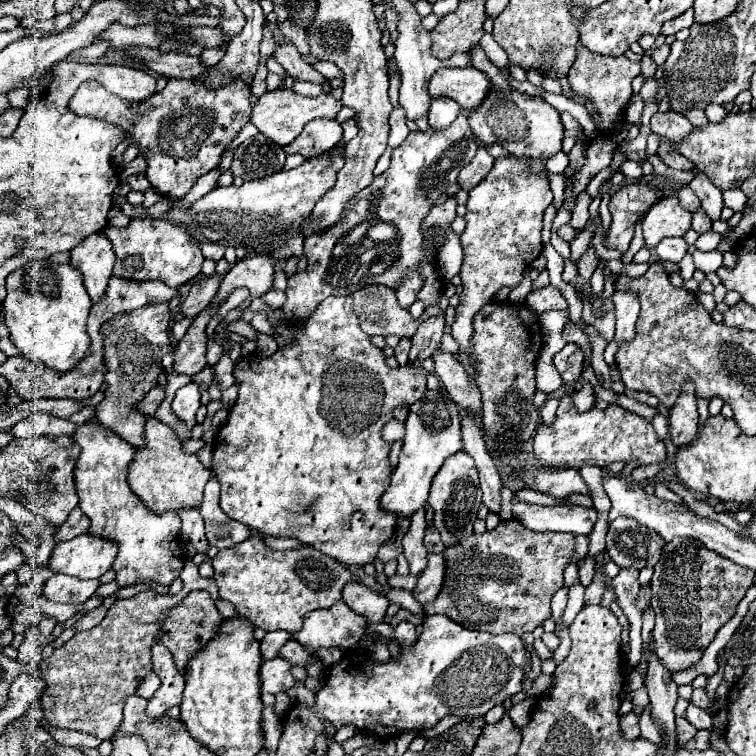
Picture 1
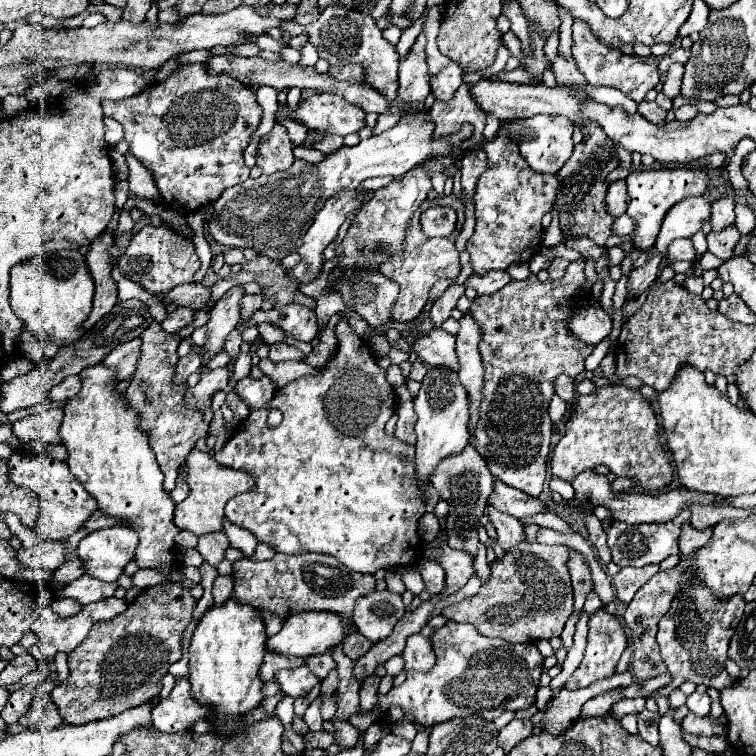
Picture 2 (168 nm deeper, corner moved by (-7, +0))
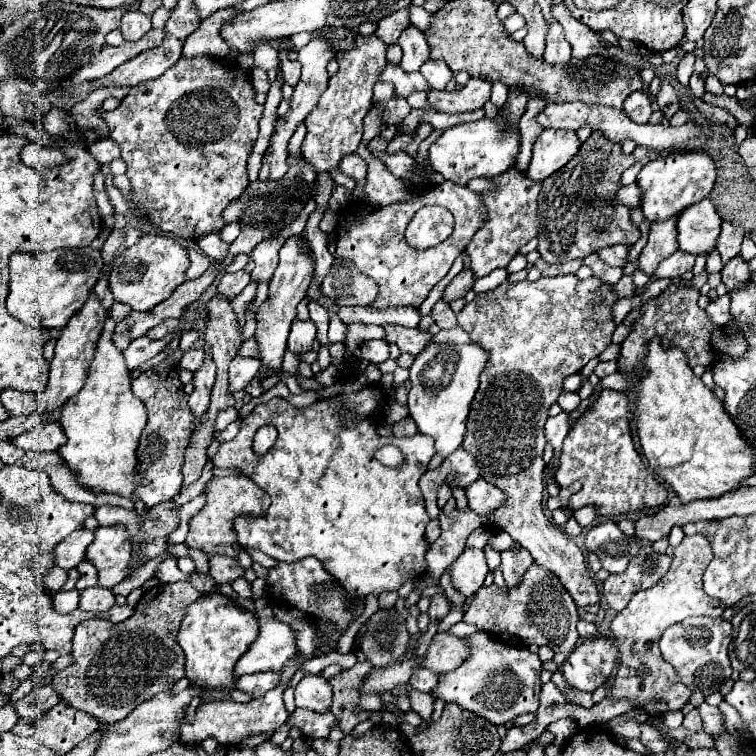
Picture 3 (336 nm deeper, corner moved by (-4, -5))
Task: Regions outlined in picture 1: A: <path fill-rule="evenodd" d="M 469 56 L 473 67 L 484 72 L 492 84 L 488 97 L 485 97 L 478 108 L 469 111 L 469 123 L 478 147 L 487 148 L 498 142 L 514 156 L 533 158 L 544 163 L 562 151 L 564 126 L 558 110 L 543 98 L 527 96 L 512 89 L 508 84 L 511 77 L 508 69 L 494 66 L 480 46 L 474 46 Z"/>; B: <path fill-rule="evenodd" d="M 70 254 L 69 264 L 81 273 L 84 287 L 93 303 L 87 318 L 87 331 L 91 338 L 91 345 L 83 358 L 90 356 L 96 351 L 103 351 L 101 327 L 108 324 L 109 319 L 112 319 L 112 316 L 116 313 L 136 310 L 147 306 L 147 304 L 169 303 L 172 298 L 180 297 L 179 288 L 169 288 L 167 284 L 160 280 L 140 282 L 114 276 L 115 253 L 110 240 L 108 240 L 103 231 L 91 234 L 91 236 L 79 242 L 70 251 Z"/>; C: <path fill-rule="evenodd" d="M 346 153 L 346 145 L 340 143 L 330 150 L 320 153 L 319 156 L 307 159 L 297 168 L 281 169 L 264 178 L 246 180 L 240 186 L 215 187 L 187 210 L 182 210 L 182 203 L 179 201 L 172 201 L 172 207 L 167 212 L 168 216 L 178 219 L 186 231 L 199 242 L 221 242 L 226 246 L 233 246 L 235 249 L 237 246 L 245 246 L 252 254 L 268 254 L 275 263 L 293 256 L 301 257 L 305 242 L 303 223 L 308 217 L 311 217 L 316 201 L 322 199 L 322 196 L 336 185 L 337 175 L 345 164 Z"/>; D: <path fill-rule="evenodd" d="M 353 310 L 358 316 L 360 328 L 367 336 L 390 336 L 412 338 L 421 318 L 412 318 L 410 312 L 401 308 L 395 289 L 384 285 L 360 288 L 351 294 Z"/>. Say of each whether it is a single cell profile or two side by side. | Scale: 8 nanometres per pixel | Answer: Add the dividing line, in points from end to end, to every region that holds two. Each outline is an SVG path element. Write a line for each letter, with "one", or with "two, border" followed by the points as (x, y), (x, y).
A: one
B: two, border (112, 274), (109, 277), (103, 297), (93, 304)
C: one
D: one

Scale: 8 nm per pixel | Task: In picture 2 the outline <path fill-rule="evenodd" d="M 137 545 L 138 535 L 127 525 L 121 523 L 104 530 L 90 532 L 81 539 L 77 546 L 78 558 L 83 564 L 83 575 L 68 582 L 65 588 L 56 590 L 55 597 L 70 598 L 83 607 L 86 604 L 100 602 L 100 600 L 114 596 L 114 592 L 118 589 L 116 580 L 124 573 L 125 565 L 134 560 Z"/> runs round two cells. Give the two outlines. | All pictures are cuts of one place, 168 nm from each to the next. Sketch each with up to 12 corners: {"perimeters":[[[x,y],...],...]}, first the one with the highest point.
{"perimeters":[[[127,525],[90,532],[77,546],[83,571],[116,582],[134,560]],[[83,573],[56,590],[83,607],[114,596],[117,581]]]}

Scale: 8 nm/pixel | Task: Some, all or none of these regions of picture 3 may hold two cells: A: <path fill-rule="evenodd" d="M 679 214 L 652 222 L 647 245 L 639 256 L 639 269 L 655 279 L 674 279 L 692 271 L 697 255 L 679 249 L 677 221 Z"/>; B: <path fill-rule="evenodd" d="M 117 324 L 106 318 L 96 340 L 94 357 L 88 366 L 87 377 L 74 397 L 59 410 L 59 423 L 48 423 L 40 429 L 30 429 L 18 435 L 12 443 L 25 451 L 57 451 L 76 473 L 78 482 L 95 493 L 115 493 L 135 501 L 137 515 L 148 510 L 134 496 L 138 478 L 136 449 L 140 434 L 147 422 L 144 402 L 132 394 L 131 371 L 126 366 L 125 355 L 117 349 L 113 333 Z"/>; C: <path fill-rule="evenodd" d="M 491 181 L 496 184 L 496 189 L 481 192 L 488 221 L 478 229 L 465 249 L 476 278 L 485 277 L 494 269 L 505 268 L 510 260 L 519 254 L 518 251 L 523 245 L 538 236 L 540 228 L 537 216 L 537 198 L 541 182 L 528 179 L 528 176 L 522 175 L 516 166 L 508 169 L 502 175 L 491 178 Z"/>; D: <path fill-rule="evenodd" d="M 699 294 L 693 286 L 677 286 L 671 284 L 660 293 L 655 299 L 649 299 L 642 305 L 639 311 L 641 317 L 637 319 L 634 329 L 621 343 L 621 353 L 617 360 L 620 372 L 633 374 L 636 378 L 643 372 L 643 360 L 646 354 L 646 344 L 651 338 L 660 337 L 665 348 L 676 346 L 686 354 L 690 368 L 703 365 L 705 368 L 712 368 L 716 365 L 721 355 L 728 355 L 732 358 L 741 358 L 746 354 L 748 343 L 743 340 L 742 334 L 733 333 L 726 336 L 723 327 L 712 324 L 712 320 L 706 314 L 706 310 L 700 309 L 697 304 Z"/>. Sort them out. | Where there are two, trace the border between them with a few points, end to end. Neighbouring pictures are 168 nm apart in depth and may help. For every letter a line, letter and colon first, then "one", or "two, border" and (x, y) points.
A: two, border (678, 248), (659, 262), (653, 271), (653, 277)
B: two, border (59, 423), (66, 440), (57, 451)
C: one
D: one

